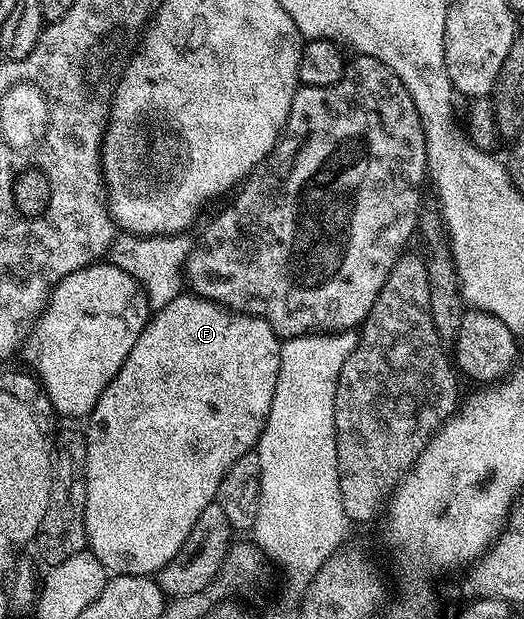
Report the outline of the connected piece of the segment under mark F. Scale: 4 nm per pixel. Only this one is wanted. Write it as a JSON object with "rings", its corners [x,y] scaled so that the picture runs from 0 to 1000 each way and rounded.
{"rings":[[[347,472],[340,481],[326,485],[326,491],[319,491],[313,498],[298,502],[298,506],[286,512],[284,520],[273,530],[273,536],[265,543],[265,549],[258,549],[258,562],[250,562],[250,569],[242,569],[242,582],[235,582],[235,595],[227,595],[227,601],[216,609],[212,620],[204,620],[197,640],[189,640],[181,659],[170,667],[166,677],[166,687],[170,687],[170,690],[160,690],[158,695],[162,716],[166,717],[166,750],[162,751],[162,866],[168,887],[193,906],[210,929],[273,927],[279,931],[292,931],[309,921],[313,914],[330,903],[334,892],[342,892],[342,885],[349,885],[349,872],[357,872],[365,853],[372,853],[372,840],[380,840],[380,834],[387,834],[387,821],[401,817],[412,806],[414,796],[418,795],[418,782],[426,775],[433,756],[441,756],[441,750],[448,750],[448,743],[456,743],[456,737],[485,732],[490,716],[498,711],[498,700],[506,696],[506,680],[517,666],[517,646],[525,640],[525,620],[532,614],[536,554],[538,548],[521,535],[517,523],[510,523],[502,515],[487,512],[485,507],[454,507],[447,502],[433,501],[418,489],[406,488],[399,481],[384,481],[366,472]]]}

